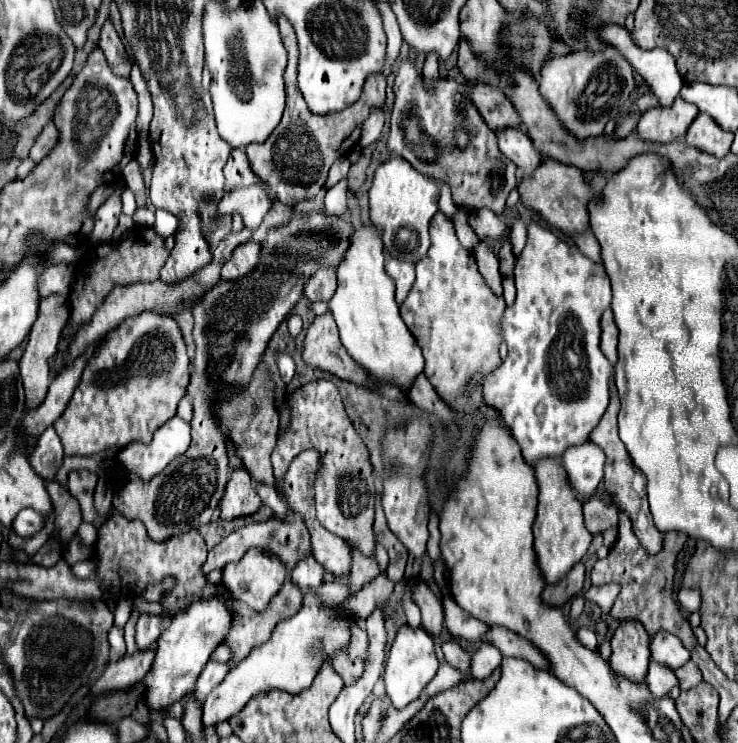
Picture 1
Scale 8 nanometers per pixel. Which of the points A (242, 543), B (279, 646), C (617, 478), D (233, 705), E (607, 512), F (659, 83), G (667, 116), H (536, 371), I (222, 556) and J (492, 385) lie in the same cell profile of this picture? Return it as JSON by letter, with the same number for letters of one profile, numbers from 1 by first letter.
{"A":1,"B":2,"C":3,"D":2,"E":4,"F":5,"G":6,"H":7,"I":1,"J":7}

